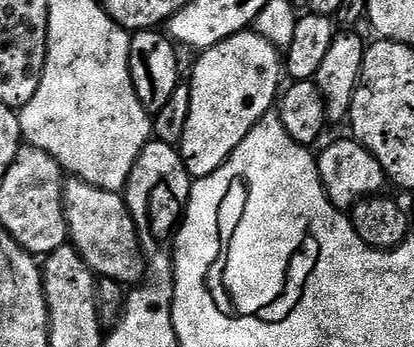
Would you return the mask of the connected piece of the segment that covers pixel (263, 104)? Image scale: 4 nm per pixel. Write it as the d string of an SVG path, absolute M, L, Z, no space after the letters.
M253 30L238 32L199 56L194 73L188 77L190 109L180 145L184 166L195 181L213 177L232 150L248 138L252 126L275 107L284 81L279 49Z

